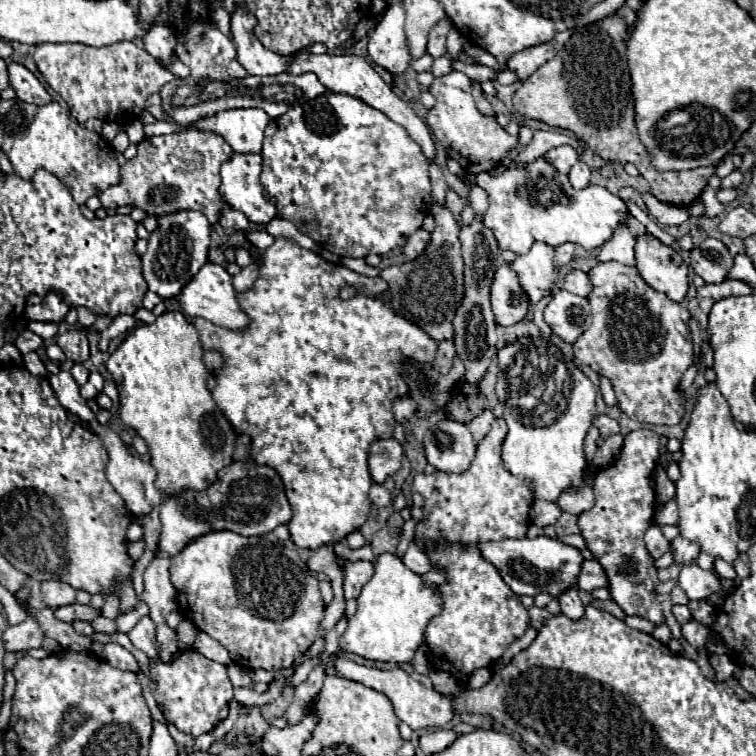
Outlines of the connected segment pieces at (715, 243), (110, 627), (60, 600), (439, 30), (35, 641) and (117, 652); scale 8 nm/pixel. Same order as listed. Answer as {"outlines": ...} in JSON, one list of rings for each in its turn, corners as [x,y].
{"outlines":[[[[705,238],[705,252],[699,248],[691,250],[691,266],[707,284],[719,284],[733,266],[733,254],[721,240]]],[[[97,616],[97,618],[91,622],[91,626],[93,626],[95,632],[107,632],[107,634],[115,632],[115,622],[109,620],[109,618],[103,618],[103,616]]],[[[49,580],[41,584],[41,594],[43,594],[43,602],[49,608],[61,608],[67,604],[75,602],[75,590],[59,580]]],[[[443,18],[443,20],[439,20],[439,22],[435,24],[435,28],[431,30],[431,34],[429,34],[429,44],[427,44],[427,52],[429,52],[433,58],[445,54],[445,36],[447,36],[447,32],[449,32],[451,28],[453,28],[451,20],[449,20],[449,18]]],[[[25,620],[17,626],[9,626],[3,632],[3,642],[9,652],[19,652],[27,648],[39,648],[43,642],[43,632],[37,628],[35,620]]],[[[105,644],[105,648],[103,648],[103,658],[105,658],[111,666],[115,666],[115,668],[119,668],[119,670],[131,670],[131,672],[137,672],[137,670],[139,670],[139,664],[137,664],[137,660],[133,658],[133,654],[131,654],[129,650],[125,650],[123,646],[119,646],[119,644]]]]}

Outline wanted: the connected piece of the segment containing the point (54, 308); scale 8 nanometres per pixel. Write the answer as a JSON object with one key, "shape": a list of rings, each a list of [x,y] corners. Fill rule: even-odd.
{"shape":[[[47,294],[43,300],[41,300],[41,320],[43,322],[61,322],[69,312],[69,306],[55,294]]]}

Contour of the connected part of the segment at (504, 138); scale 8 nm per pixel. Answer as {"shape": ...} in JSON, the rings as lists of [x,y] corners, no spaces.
{"shape":[[[451,72],[447,76],[435,78],[429,92],[437,98],[437,104],[427,110],[425,122],[433,136],[445,146],[449,158],[457,160],[467,174],[491,172],[501,160],[519,144],[519,136],[511,136],[501,128],[495,116],[485,116],[477,110],[471,93],[471,80],[463,72]]]}

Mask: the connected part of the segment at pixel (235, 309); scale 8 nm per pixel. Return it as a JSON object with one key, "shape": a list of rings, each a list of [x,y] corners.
{"shape":[[[207,262],[199,274],[181,290],[181,294],[177,296],[177,300],[181,302],[183,310],[189,314],[189,316],[201,316],[221,328],[229,328],[229,330],[243,330],[247,328],[247,324],[251,322],[249,316],[241,310],[239,306],[239,300],[237,300],[237,292],[231,284],[231,274],[217,266],[217,264],[211,264]]]}

